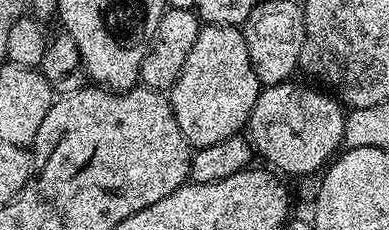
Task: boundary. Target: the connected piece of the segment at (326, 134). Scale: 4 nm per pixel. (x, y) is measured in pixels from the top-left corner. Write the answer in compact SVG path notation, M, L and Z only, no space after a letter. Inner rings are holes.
M293 80L282 81L278 85L267 85L259 92L256 107L250 116L248 140L253 152L257 156L259 153L267 161L263 161L267 166L273 167L279 174L291 173L292 176L298 177L297 179L302 179L307 175L317 174L343 148L348 113L342 102L329 92L321 88L309 89L306 85L294 84Z

